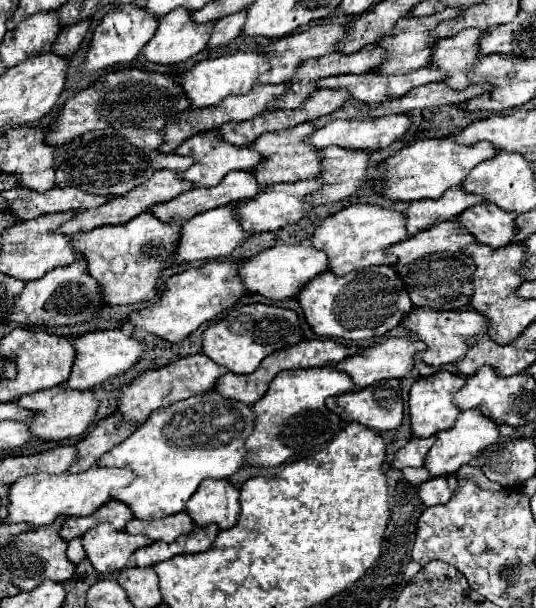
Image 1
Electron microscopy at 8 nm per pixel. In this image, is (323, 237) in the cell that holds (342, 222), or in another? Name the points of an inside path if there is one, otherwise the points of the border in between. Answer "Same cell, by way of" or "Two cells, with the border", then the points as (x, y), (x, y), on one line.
Same cell, by way of (332, 232)

